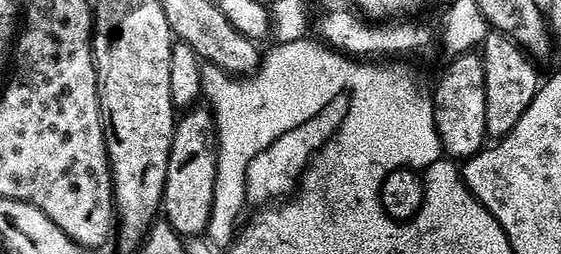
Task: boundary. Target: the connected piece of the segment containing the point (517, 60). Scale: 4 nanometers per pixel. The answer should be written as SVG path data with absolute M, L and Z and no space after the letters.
M492 30L482 45L486 76L486 126L488 135L499 142L511 134L514 126L522 122L522 114L530 110L534 98L542 87L537 61L523 48L519 48L506 34Z

